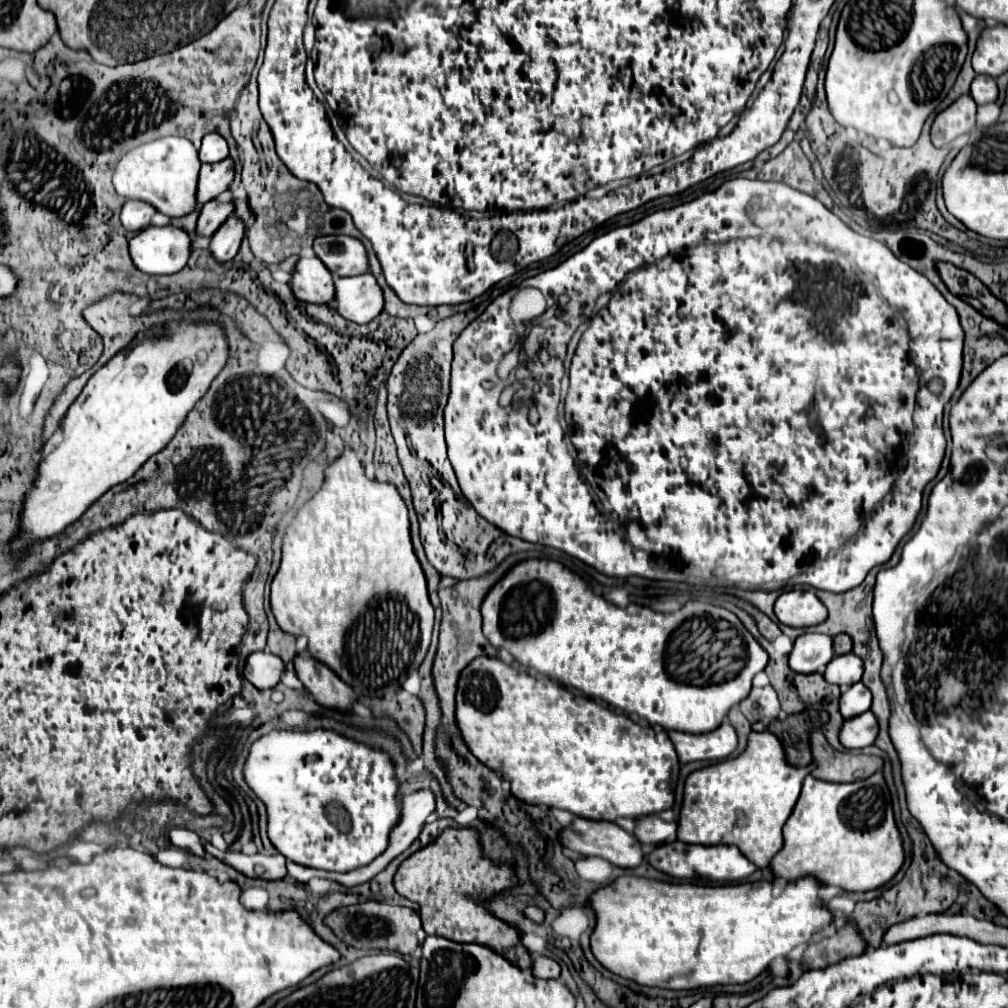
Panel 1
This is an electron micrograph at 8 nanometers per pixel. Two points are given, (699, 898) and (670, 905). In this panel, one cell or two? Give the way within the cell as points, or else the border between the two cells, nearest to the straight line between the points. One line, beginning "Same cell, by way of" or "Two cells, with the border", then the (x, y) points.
Same cell, by way of (684, 908)

